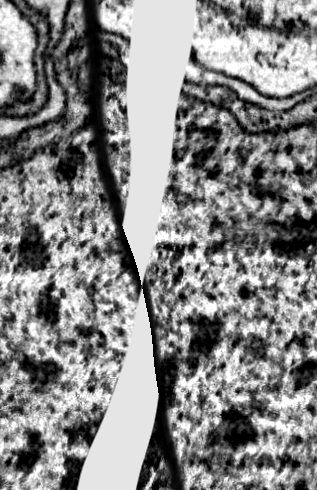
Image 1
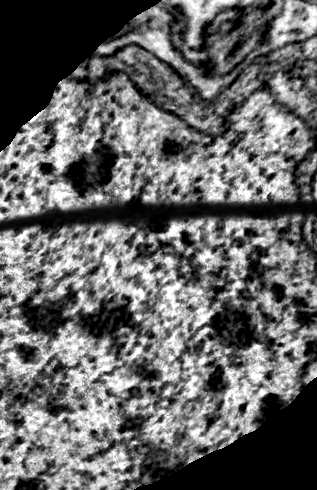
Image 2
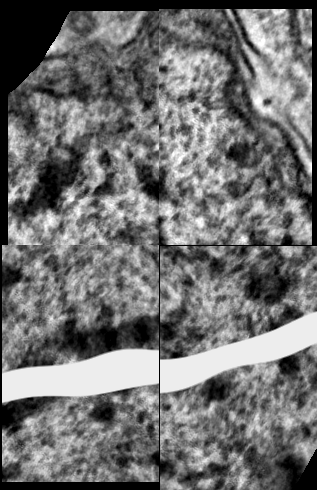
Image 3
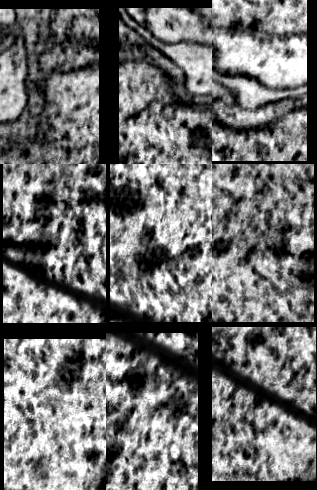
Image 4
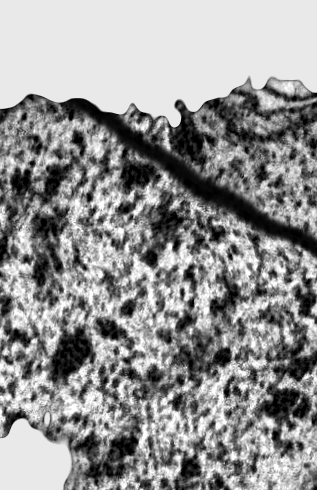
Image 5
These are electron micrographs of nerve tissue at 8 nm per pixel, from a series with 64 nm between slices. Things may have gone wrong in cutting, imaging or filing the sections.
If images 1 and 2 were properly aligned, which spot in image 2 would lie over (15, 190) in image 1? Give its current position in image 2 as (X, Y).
(124, 109)

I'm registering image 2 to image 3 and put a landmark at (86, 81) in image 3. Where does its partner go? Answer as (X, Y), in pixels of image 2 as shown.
(168, 93)

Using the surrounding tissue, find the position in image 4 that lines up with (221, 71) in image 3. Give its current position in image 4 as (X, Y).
(149, 77)

